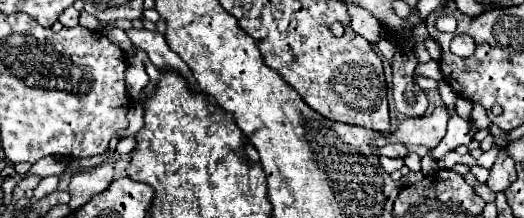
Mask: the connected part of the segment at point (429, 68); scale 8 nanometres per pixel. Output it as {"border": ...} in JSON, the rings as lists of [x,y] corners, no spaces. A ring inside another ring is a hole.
{"border":[[[430,60],[426,64],[418,64],[416,68],[418,74],[424,74],[428,78],[434,78],[434,80],[442,80],[442,74],[440,74],[440,64],[436,60]]]}

